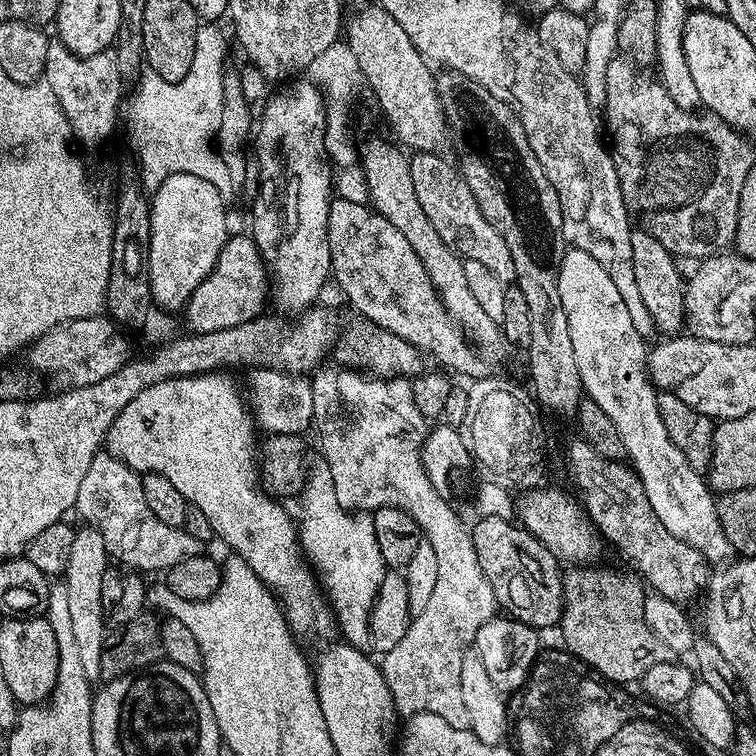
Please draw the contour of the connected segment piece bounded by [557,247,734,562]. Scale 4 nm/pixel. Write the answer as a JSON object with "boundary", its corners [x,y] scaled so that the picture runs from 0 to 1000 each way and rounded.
{"boundary":[[[753,327],[746,336],[741,347],[738,345],[738,389],[743,394],[749,426],[754,431],[754,454],[759,458],[759,479],[765,479],[769,515],[775,520],[776,528],[791,532],[802,553],[812,558],[812,569],[817,569],[823,579],[827,604],[832,610],[836,607],[835,618],[854,648],[854,659],[860,659],[860,669],[865,669],[865,680],[870,680],[870,690],[876,690],[876,696],[881,696],[881,701],[886,701],[892,712],[918,722],[918,728],[923,728],[933,742],[967,742],[971,726],[966,712],[960,712],[960,701],[947,673],[948,657],[935,634],[921,624],[918,616],[913,616],[913,611],[907,611],[902,595],[897,595],[897,590],[886,585],[886,574],[881,574],[881,562],[876,558],[876,548],[868,530],[869,515],[854,485],[853,451],[840,437],[837,422],[833,421],[807,362],[802,362],[792,347],[780,341],[780,336],[775,336],[775,331]]]}

